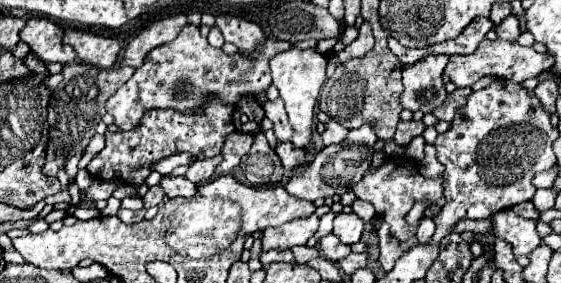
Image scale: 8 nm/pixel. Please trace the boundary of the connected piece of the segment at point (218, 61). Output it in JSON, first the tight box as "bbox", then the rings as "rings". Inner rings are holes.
{"bbox":[105,24,291,130],"rings":[[[187,24],[173,42],[161,44],[147,54],[145,64],[107,100],[105,108],[115,118],[119,130],[131,130],[139,126],[139,120],[149,110],[167,108],[195,112],[205,108],[209,96],[217,96],[225,106],[235,106],[243,96],[255,96],[263,106],[267,102],[265,92],[271,86],[269,60],[287,48],[291,48],[289,42],[267,40],[263,50],[255,52],[251,58],[243,58],[241,54],[227,56],[221,48],[213,48],[207,38],[199,34],[197,26]]]}

